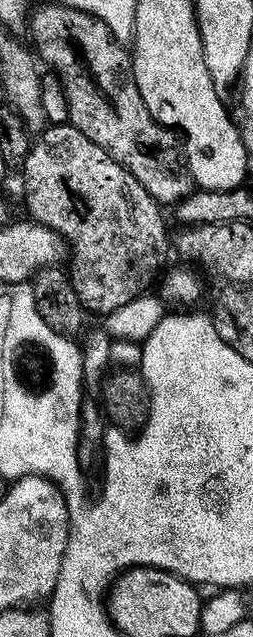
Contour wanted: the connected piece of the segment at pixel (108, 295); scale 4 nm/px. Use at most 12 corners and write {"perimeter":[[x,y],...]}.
{"perimeter":[[70,122],[21,164],[28,216],[109,317],[169,251],[164,208]]}

